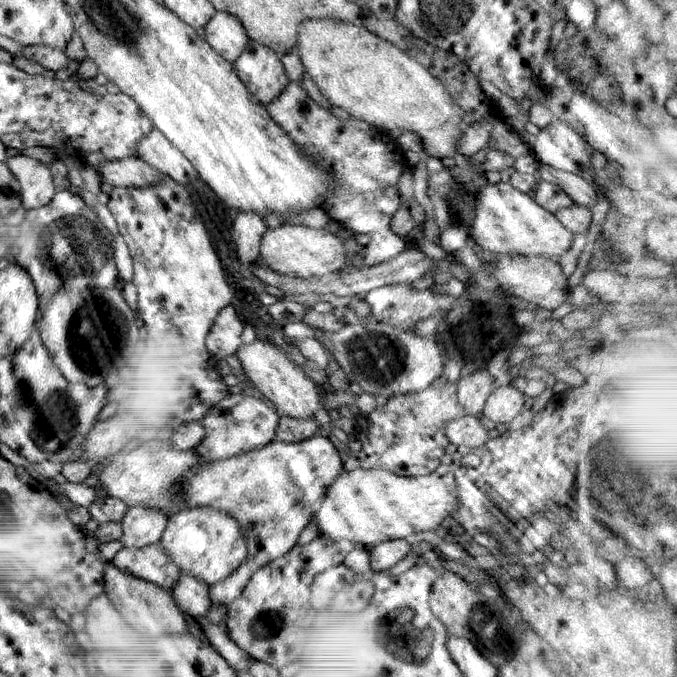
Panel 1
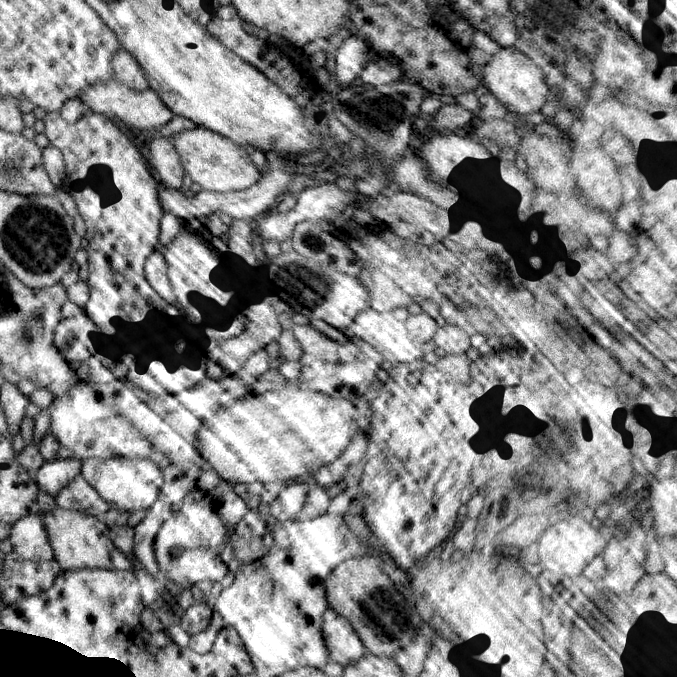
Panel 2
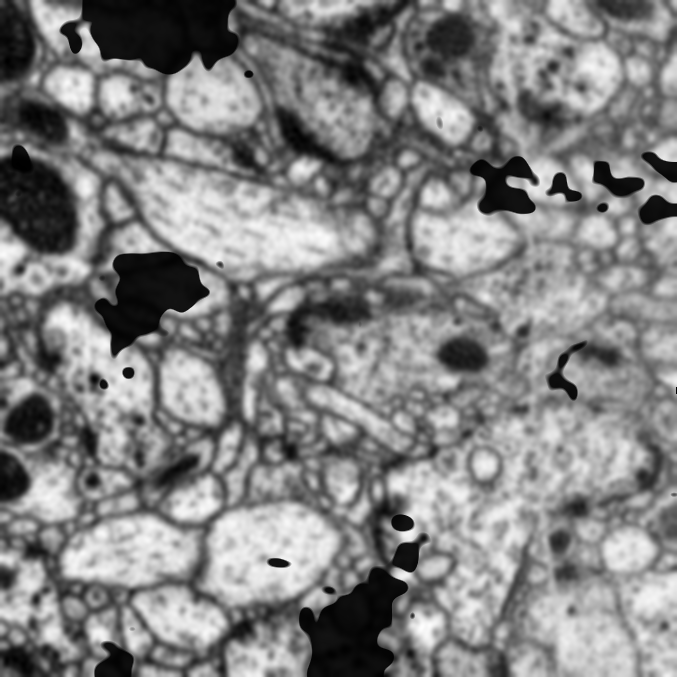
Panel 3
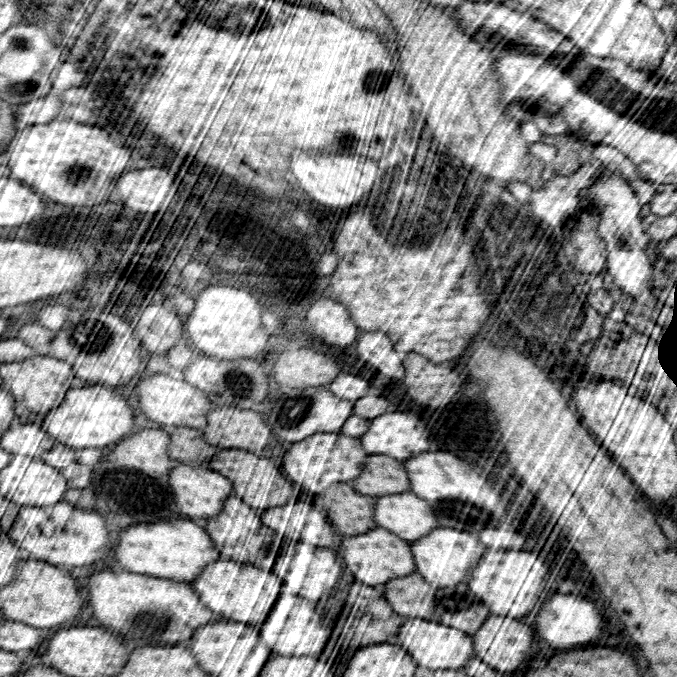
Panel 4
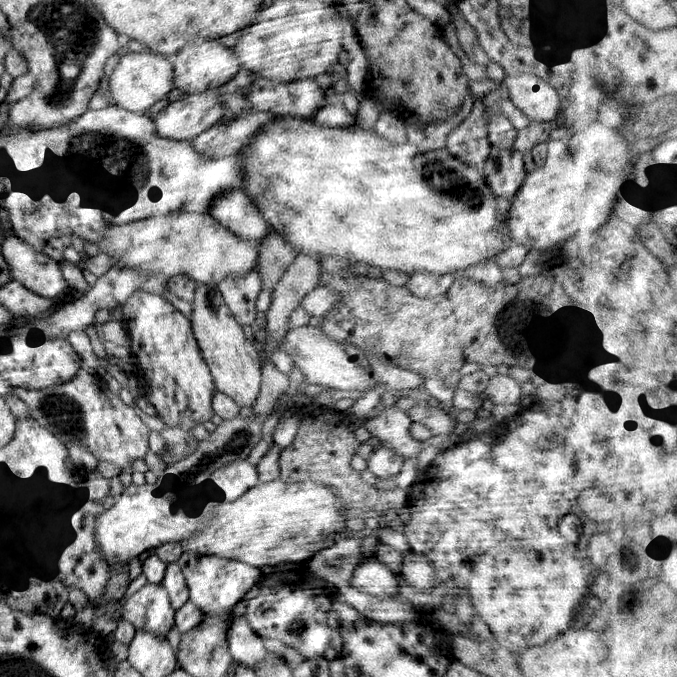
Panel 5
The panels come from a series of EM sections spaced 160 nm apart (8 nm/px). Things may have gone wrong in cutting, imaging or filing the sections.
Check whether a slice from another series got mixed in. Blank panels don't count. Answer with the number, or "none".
4

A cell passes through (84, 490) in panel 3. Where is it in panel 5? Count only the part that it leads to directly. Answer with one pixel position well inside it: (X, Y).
(173, 445)

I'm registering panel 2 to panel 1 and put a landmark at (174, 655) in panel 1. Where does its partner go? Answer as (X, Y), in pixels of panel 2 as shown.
(87, 568)

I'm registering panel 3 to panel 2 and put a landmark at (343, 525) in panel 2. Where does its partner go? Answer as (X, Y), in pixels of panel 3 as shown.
(416, 605)

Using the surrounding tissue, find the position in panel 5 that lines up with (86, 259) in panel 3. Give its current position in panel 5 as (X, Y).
(150, 218)

